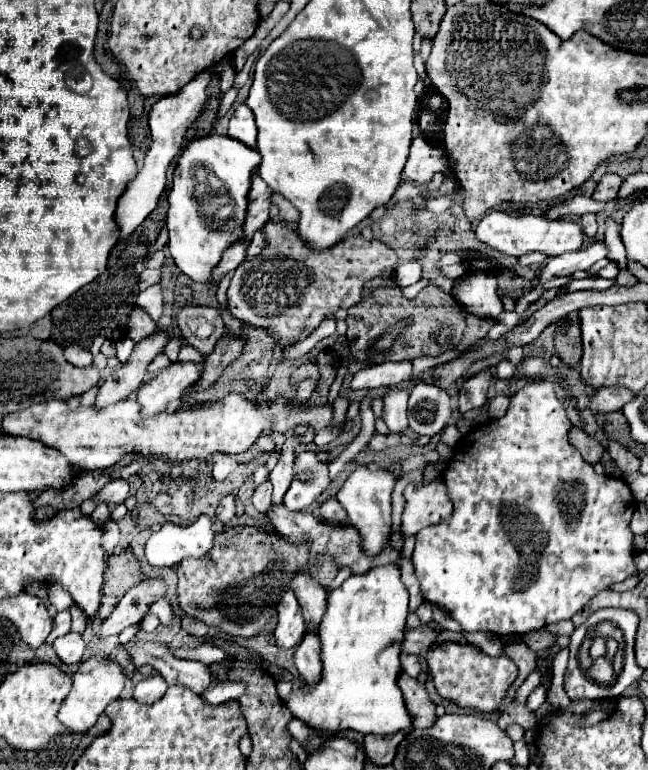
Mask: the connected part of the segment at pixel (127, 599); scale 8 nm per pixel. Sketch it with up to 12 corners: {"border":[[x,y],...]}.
{"border":[[161,580],[131,588],[103,620],[99,638],[137,624],[165,594]]}

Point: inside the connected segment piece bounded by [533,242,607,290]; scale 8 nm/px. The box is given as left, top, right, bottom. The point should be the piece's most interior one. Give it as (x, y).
(558, 266)

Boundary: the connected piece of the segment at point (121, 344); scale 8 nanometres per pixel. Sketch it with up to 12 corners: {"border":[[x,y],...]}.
{"border":[[129,337],[116,342],[116,356],[122,364],[129,359],[134,342]]}

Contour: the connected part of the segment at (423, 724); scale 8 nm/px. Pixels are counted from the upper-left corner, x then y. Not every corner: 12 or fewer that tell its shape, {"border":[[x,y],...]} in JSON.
{"border":[[405,672],[403,692],[413,728],[429,728],[437,720],[427,690]]}

